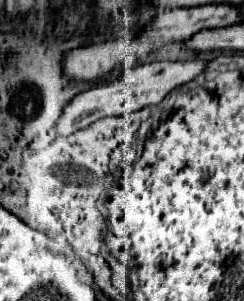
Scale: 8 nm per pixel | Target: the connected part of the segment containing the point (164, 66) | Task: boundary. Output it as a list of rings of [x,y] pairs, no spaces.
[[[195,59],[195,61],[155,61],[147,65],[139,65],[129,69],[129,79],[117,79],[107,85],[93,87],[89,91],[79,93],[73,97],[73,101],[65,107],[61,119],[57,121],[57,133],[59,135],[71,135],[83,127],[89,127],[91,123],[103,119],[103,117],[119,117],[133,111],[139,111],[149,105],[161,103],[169,91],[173,91],[179,85],[185,85],[193,81],[199,73],[203,73],[207,67],[207,61]]]

